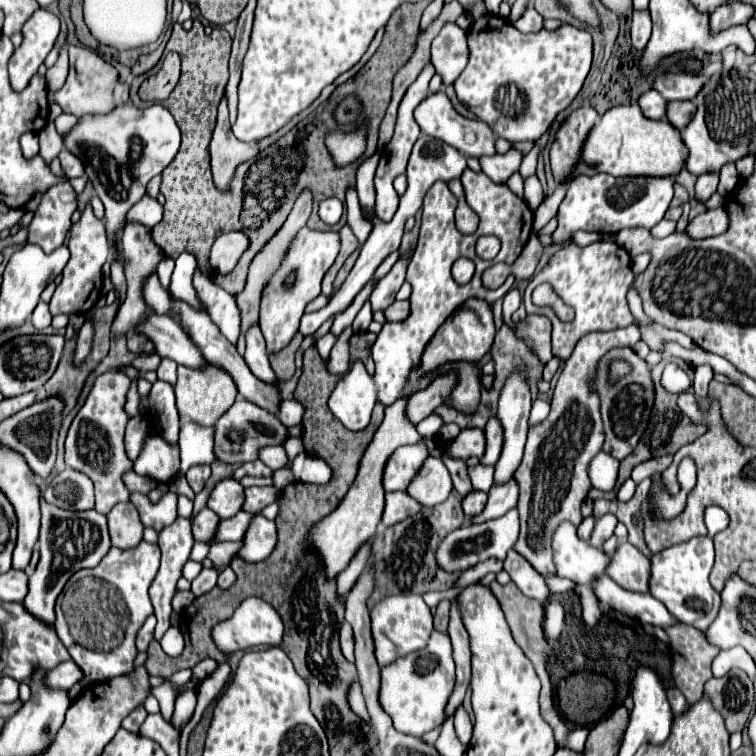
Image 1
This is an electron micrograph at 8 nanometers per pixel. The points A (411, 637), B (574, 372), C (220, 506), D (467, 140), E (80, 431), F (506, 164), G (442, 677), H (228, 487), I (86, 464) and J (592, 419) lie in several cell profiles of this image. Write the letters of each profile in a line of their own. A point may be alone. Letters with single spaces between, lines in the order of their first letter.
A
B J
C H
D
E I
F
G

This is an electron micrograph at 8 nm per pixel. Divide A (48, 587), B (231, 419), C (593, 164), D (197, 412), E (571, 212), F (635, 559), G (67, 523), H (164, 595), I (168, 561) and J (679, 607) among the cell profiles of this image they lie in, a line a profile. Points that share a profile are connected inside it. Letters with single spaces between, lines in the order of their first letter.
A G
B
C
D
E
F
H I
J

